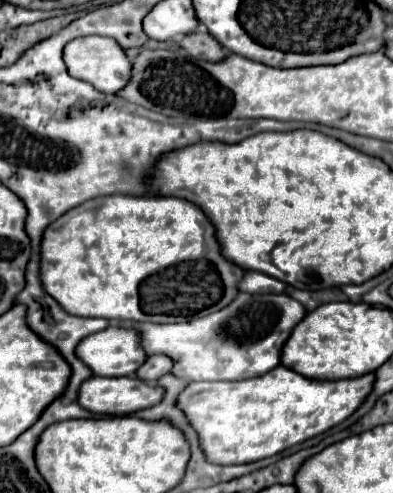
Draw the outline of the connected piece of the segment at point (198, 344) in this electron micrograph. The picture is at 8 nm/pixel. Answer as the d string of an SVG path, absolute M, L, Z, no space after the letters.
M250 295L238 297L224 309L186 323L156 325L132 323L138 331L146 355L166 355L172 359L172 375L186 381L236 381L264 375L280 365L280 351L296 323L306 315L304 307L282 295Z

